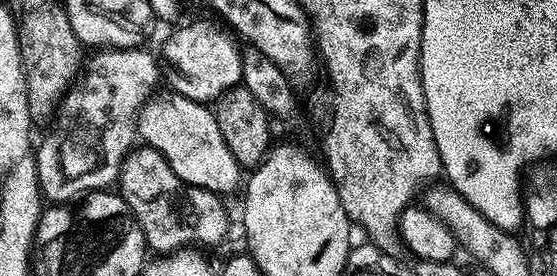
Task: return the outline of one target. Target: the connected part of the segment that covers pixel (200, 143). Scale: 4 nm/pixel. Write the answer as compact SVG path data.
M173 90L165 91L159 91L142 105L138 112L137 135L142 135L147 145L165 156L184 185L202 187L217 194L234 192L237 188L239 191L240 169L236 158L232 158L232 150L228 150L224 142L224 134L220 134L213 111L201 100L184 98Z

